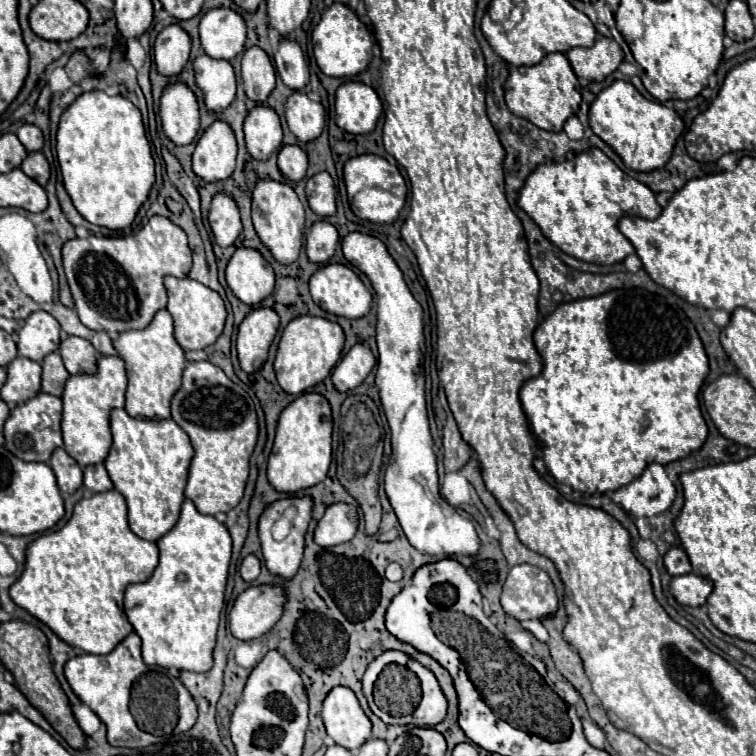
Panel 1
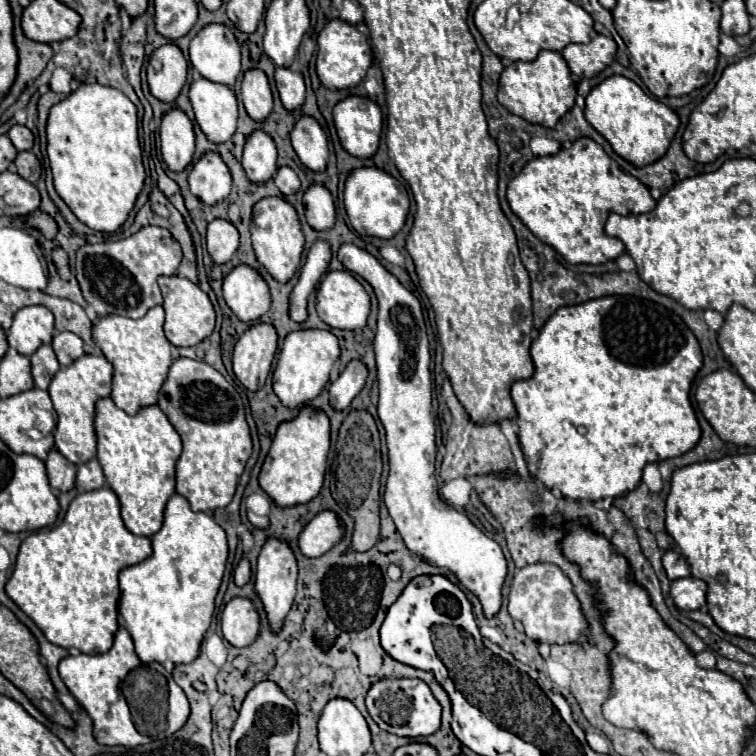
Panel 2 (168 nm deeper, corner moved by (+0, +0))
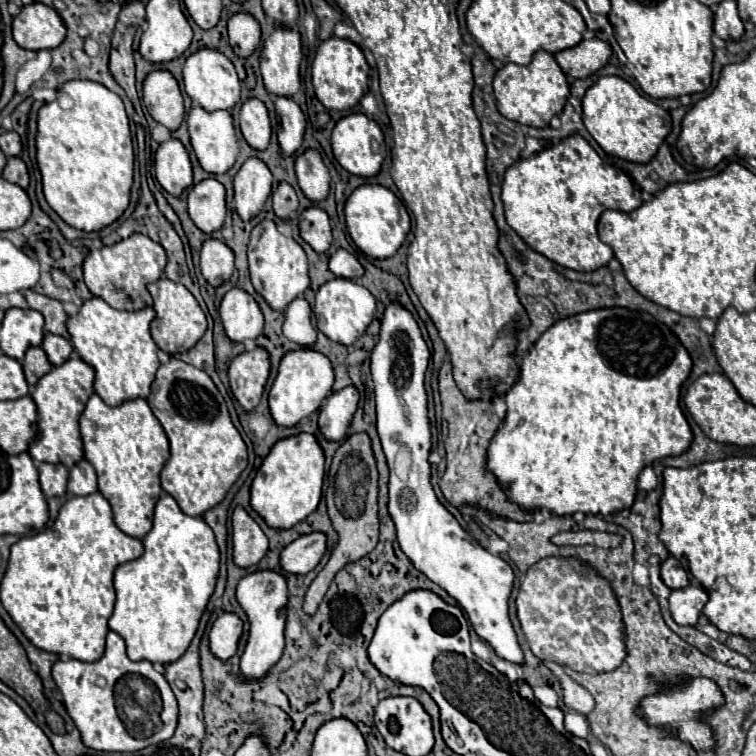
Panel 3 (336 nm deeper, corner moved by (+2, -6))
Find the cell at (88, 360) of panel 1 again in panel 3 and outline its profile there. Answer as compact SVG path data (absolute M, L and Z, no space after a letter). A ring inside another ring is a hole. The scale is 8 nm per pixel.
M46 334L44 340L42 340L42 348L44 348L44 352L46 352L52 366L64 364L70 358L72 350L74 350L72 344L66 338L56 336L56 334Z

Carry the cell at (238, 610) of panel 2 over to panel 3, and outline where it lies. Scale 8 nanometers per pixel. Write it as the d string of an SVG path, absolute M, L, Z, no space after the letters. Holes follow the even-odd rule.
M226 612L218 616L208 634L210 652L220 660L228 660L230 656L234 656L238 650L238 640L242 636L242 628L244 624L236 614Z

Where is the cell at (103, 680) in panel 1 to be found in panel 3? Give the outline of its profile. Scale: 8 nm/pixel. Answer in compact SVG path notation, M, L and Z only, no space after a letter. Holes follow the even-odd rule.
M108 632L106 636L106 652L96 662L80 662L80 660L58 660L52 666L52 678L62 694L64 708L68 716L74 720L80 730L82 742L94 750L110 750L110 752L136 752L150 744L158 744L168 740L178 724L178 704L170 690L166 678L152 668L150 662L132 662L126 656L126 644L116 632Z

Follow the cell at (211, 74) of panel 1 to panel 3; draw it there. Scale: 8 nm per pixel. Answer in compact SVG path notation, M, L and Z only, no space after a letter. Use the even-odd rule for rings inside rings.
M192 108L186 122L190 144L200 166L210 174L228 172L238 158L238 140L232 116L224 110L204 112L202 108Z

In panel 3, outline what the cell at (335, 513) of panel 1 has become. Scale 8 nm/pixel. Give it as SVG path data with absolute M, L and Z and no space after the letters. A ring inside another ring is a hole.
M320 532L300 536L280 554L280 568L288 574L304 576L314 570L326 550L326 536Z

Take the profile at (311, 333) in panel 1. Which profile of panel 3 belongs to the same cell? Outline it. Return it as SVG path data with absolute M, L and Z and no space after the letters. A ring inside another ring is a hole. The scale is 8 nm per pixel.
M300 348L300 350L284 354L280 368L278 368L278 376L268 394L270 414L272 414L272 420L276 422L276 426L292 428L302 418L316 412L322 406L324 398L330 394L332 384L334 384L332 364L324 354L310 350L310 348Z

